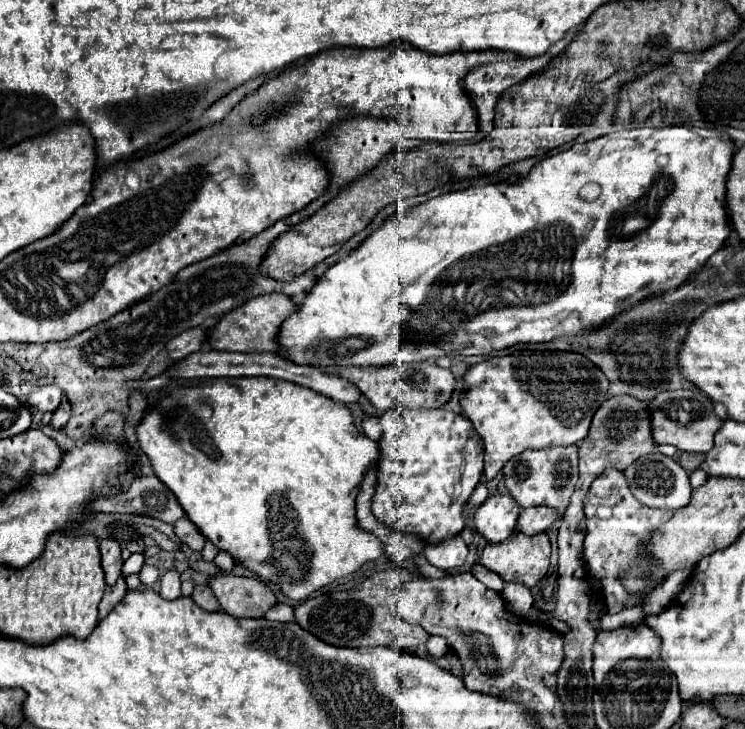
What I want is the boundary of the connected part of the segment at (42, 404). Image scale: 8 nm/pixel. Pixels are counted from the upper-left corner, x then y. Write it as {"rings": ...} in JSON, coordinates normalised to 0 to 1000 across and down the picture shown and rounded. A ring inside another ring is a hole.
{"rings":[[[58,528],[58,531],[44,531],[44,536],[39,539],[39,550],[44,558],[55,561],[58,567],[60,564],[74,564],[82,550],[87,545],[87,536],[79,534],[77,528]]]}

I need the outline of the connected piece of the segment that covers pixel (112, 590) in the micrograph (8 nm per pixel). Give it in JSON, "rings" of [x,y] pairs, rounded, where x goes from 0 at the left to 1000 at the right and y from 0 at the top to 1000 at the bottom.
{"rings":[[[162,791],[162,797],[154,800],[152,805],[144,805],[144,811],[141,811],[141,816],[138,816],[136,827],[133,827],[133,852],[168,819],[168,808],[170,808],[168,791]]]}

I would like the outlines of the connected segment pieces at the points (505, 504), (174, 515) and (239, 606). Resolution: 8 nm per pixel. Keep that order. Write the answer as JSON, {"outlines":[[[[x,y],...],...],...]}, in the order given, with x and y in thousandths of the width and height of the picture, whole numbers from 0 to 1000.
{"outlines":[[[[659,679],[635,706],[635,726],[654,745],[672,745],[691,728],[699,695],[683,679]]],[[[211,652],[181,654],[176,671],[154,682],[133,682],[122,690],[125,701],[136,704],[170,704],[170,706],[197,706],[219,717],[235,717],[248,709],[235,679],[219,665]]],[[[294,786],[281,794],[281,802],[299,838],[318,849],[353,846],[356,838],[372,827],[366,811],[348,794]]]]}

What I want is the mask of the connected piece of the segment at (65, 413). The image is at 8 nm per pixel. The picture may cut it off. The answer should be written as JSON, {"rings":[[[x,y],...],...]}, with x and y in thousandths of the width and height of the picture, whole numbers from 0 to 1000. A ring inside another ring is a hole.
{"rings":[[[90,556],[90,561],[85,561],[85,558],[79,558],[74,567],[71,567],[71,575],[68,575],[68,586],[74,586],[74,588],[79,588],[79,586],[85,586],[87,580],[90,580],[90,575],[93,575],[93,569],[95,569],[95,558]]]}

